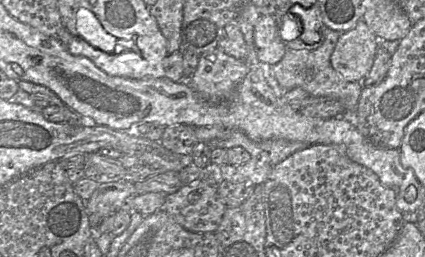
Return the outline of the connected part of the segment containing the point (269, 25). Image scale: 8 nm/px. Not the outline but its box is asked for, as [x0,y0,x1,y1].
[254,16,288,66]

